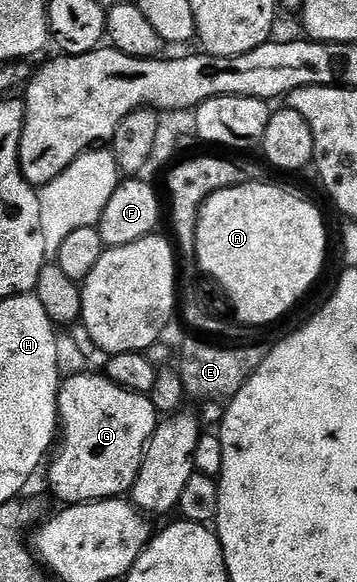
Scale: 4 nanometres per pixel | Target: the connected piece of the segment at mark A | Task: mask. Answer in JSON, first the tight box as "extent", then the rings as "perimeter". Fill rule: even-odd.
{"extent":[194,183,326,326],"perimeter":[[[243,183],[236,187],[228,187],[216,191],[202,205],[202,210],[198,216],[198,226],[194,236],[194,257],[198,265],[214,280],[213,284],[221,289],[230,300],[230,308],[234,310],[234,316],[238,318],[243,326],[246,325],[270,325],[273,321],[278,321],[314,284],[318,281],[318,276],[322,273],[322,268],[326,265],[326,225],[322,222],[322,213],[310,201],[305,201],[302,197],[297,197],[294,193],[289,193],[286,189],[281,189],[278,185],[249,185]]]}

